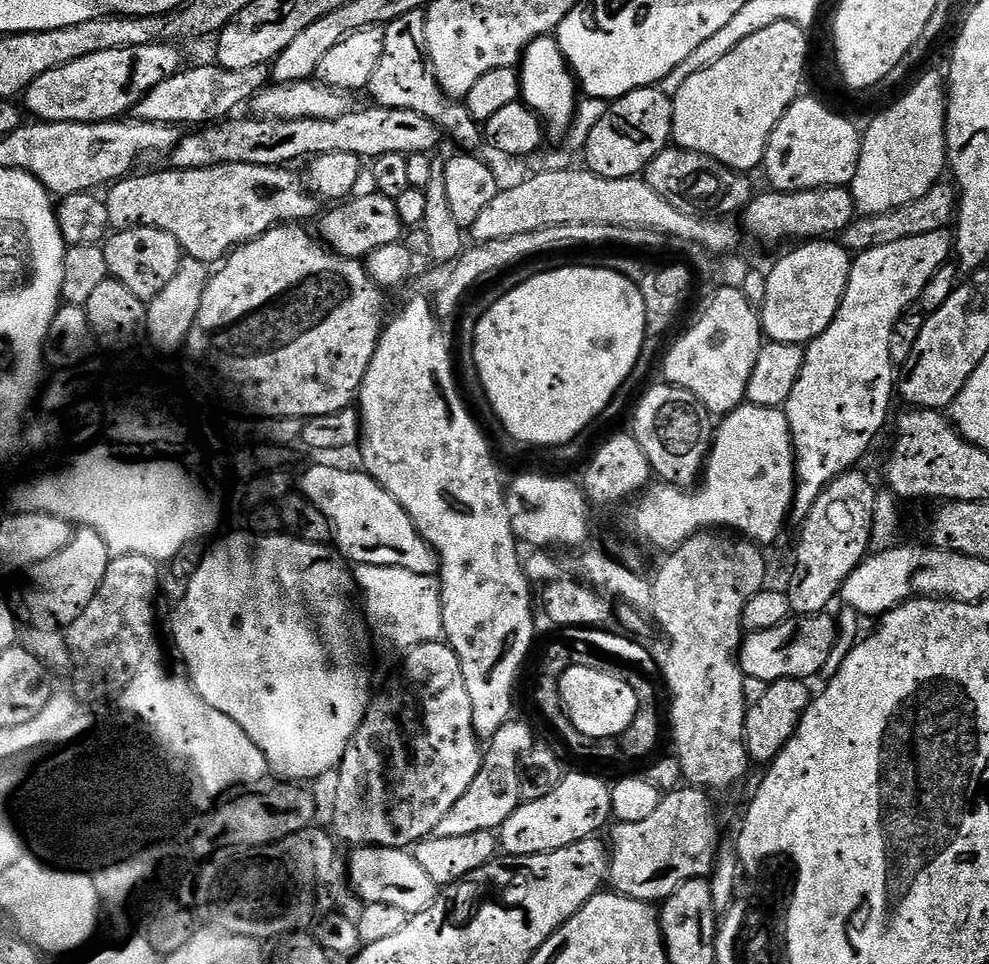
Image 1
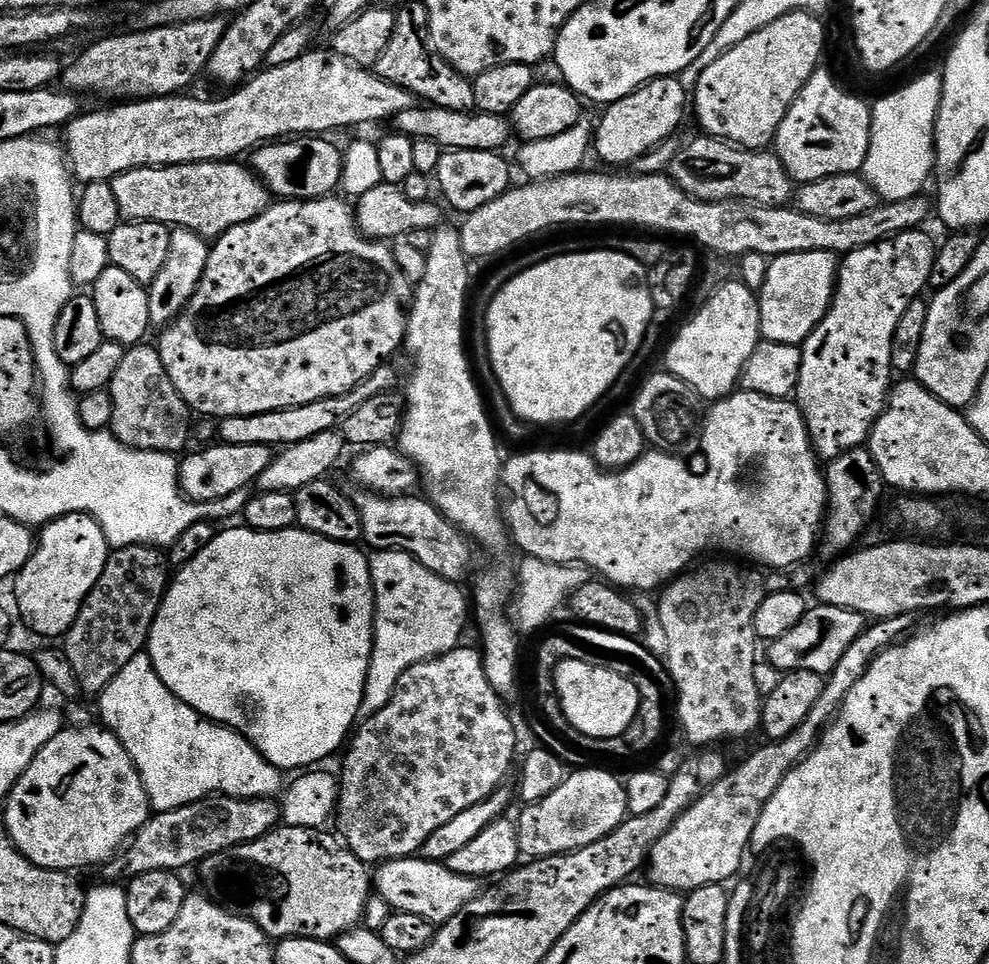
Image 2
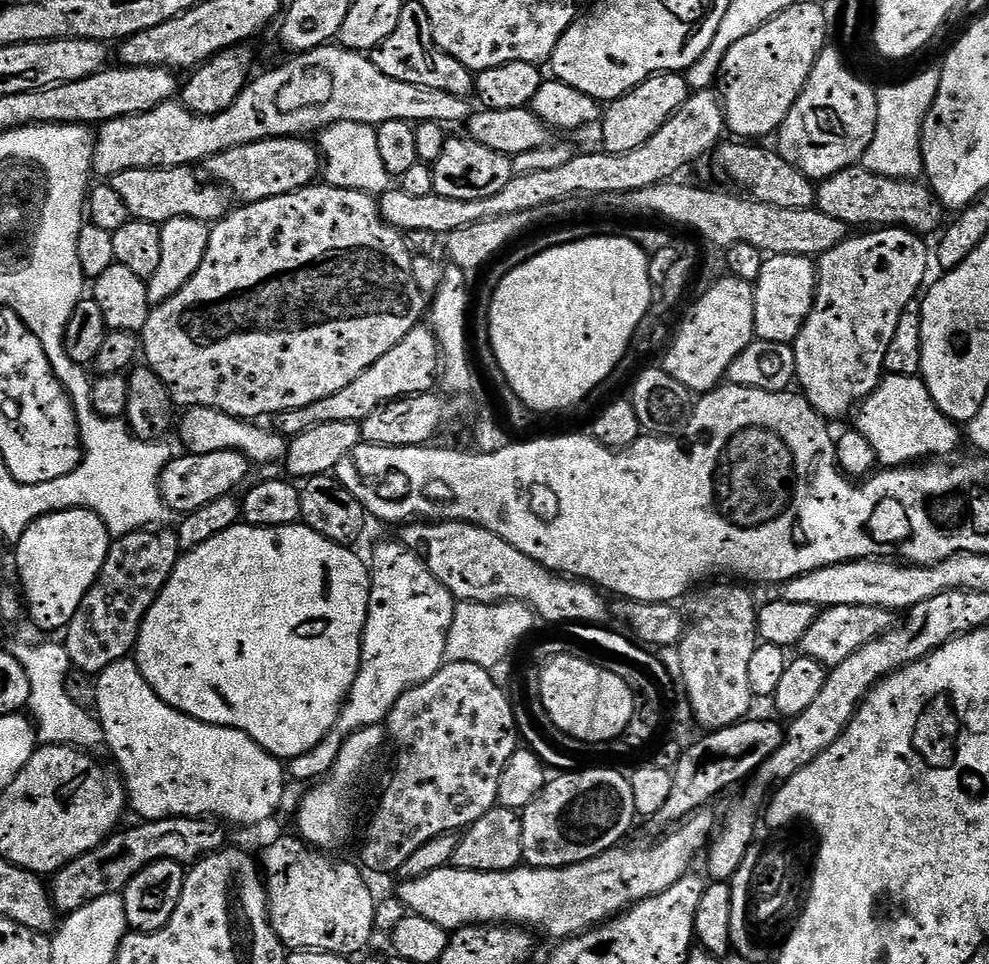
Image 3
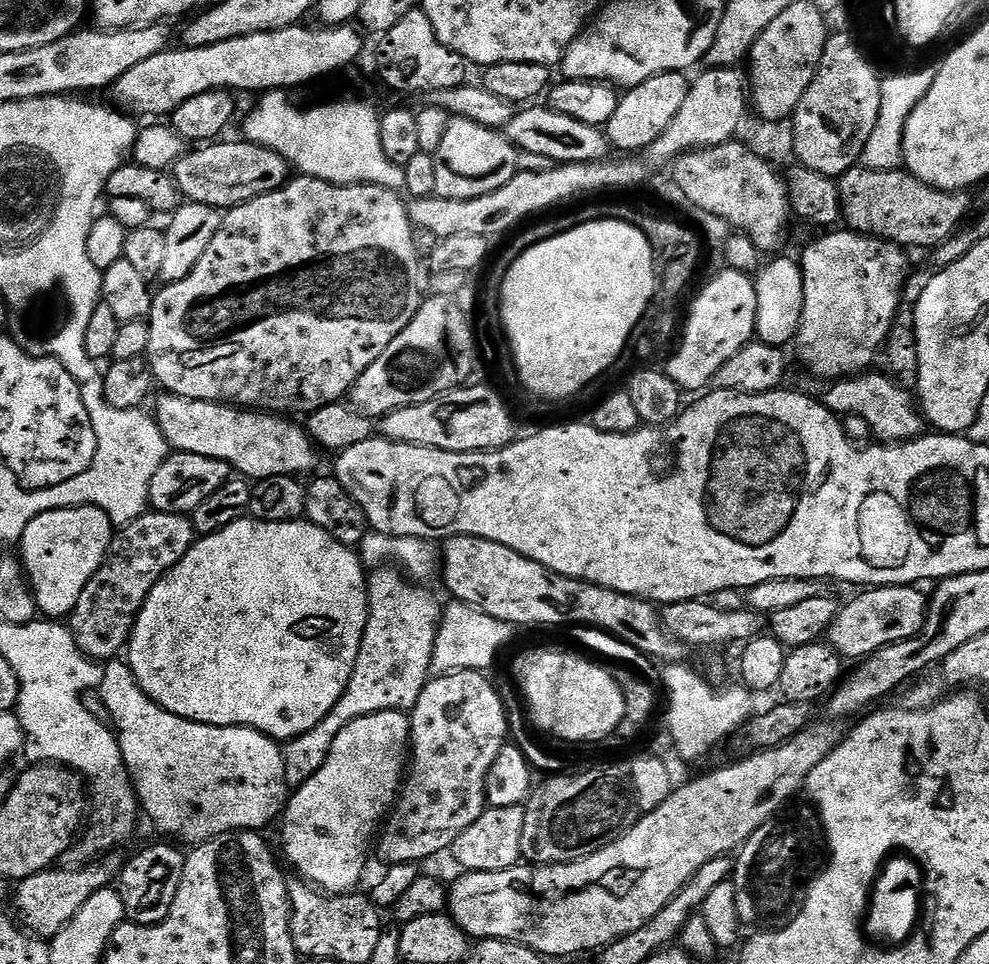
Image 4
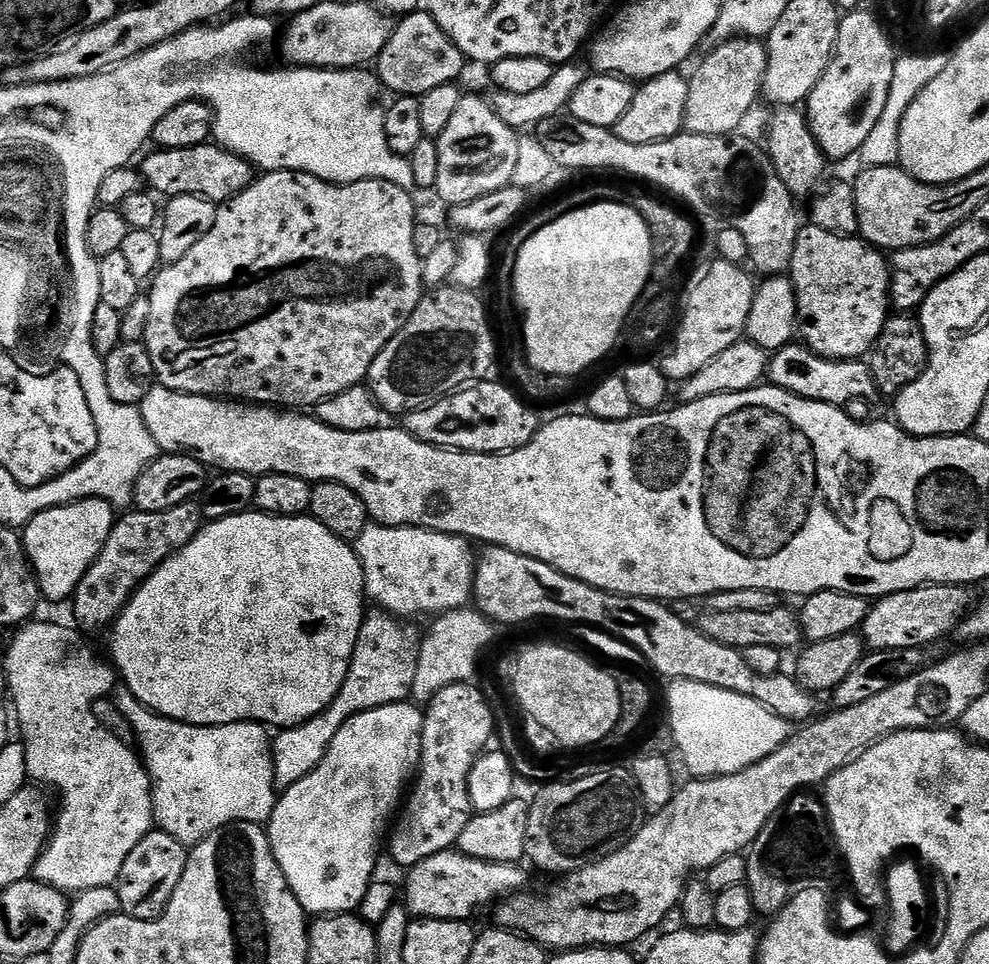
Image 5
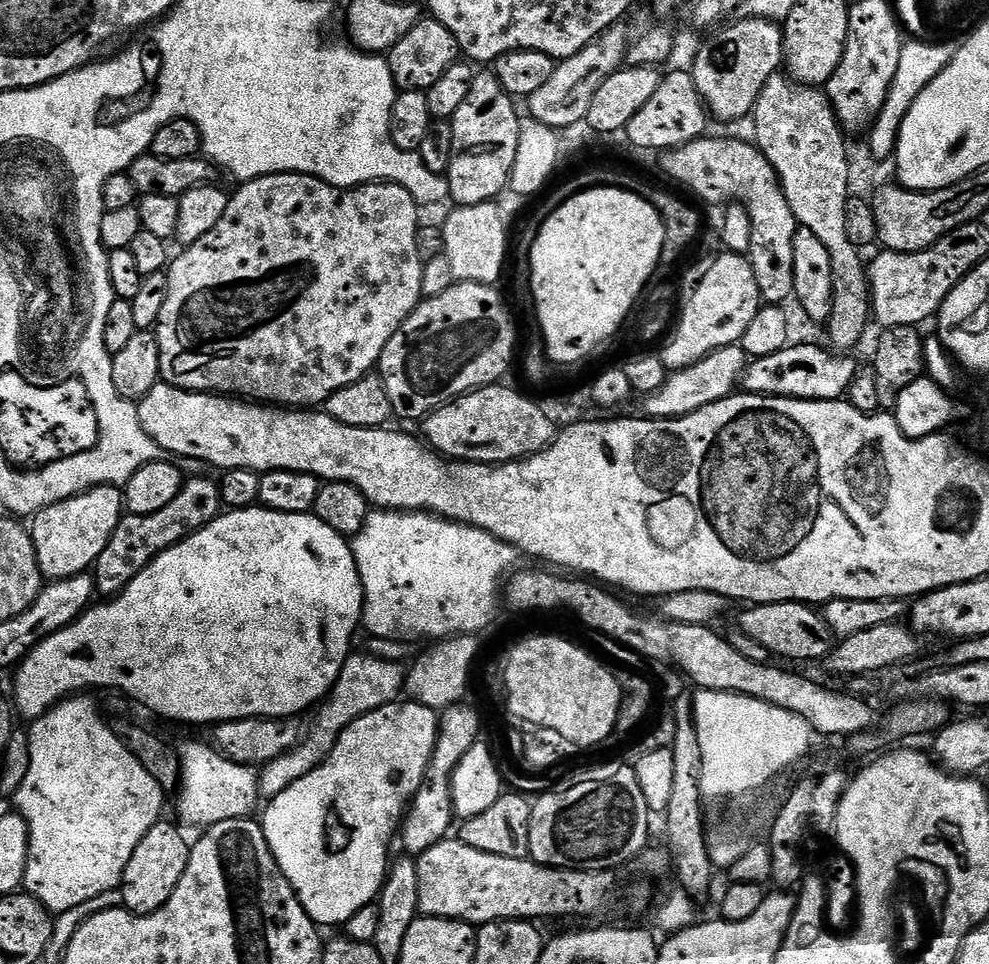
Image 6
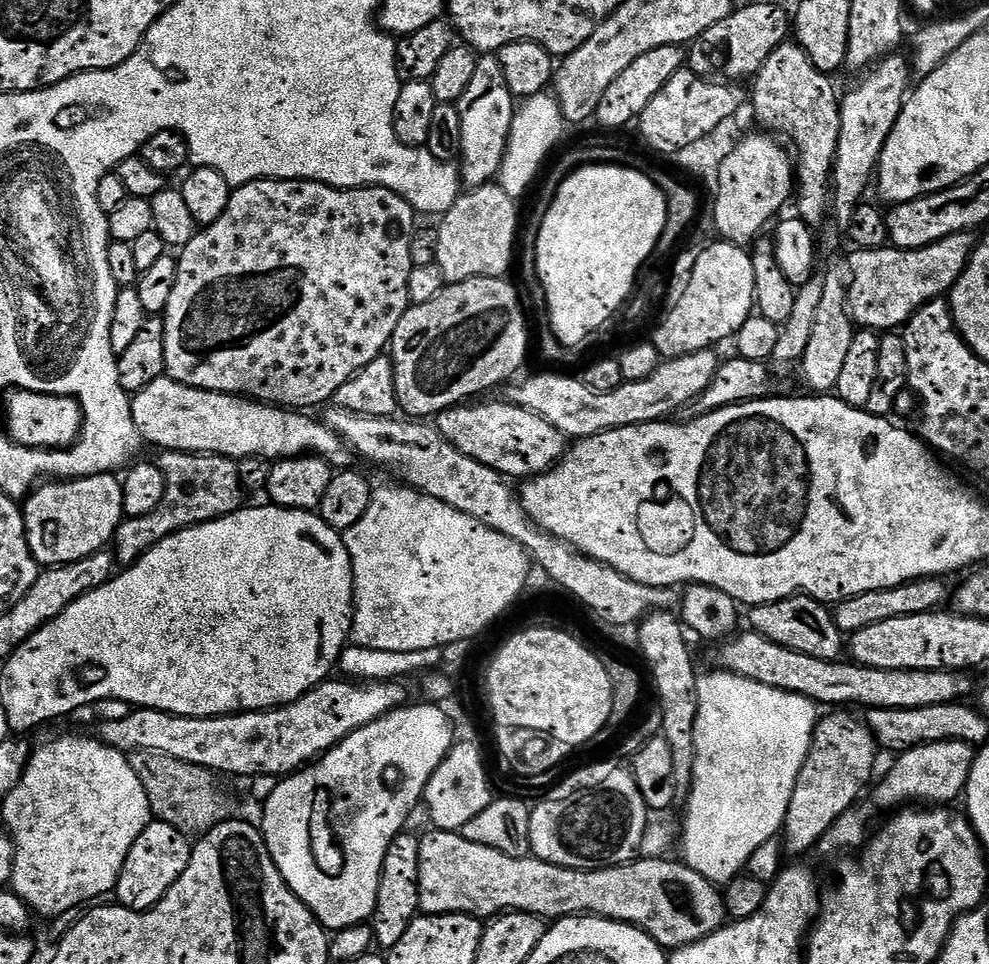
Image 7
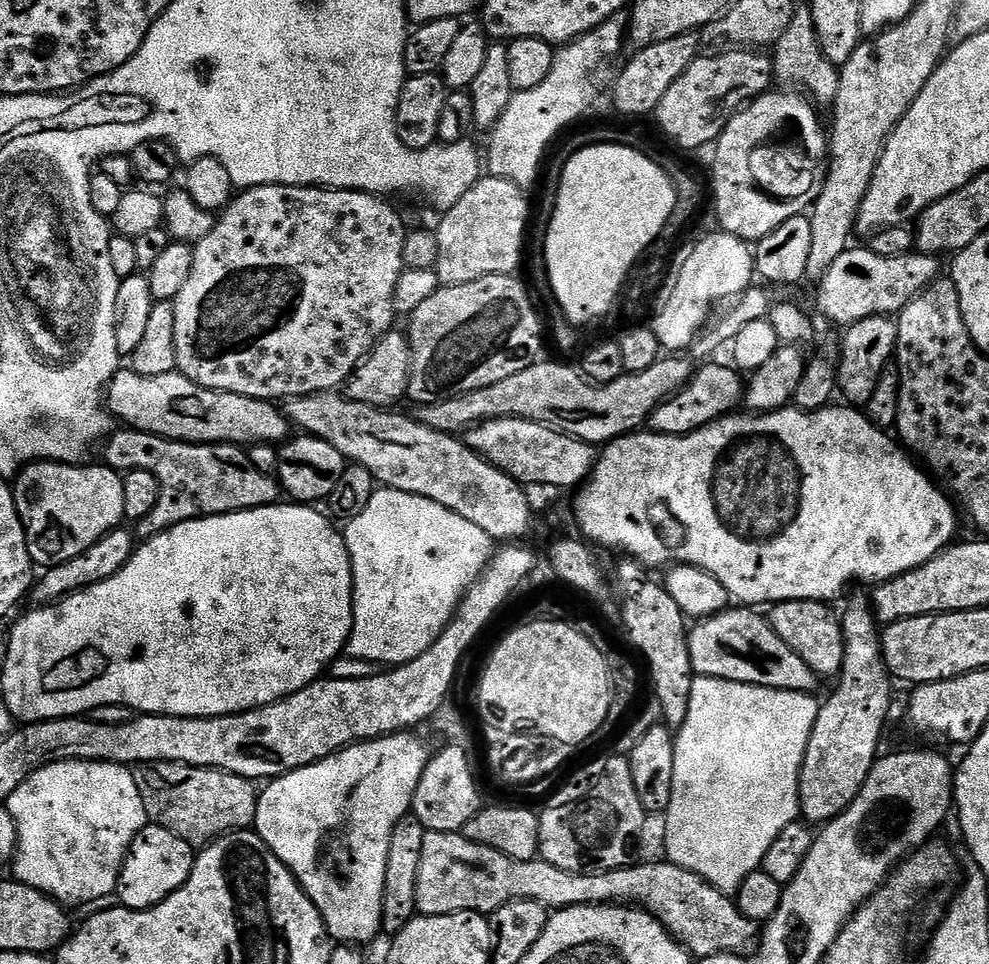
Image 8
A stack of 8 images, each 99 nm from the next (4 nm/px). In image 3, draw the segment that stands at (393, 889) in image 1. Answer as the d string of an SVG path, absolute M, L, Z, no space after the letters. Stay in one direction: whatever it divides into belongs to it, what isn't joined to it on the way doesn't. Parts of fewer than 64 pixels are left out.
M701 810L693 812L687 820L683 821L679 826L673 827L669 836L661 838L657 844L644 844L641 848L624 848L625 846L617 846L611 848L608 852L603 852L600 856L596 856L592 860L587 860L581 864L572 864L569 868L529 868L521 866L518 868L511 868L505 872L475 872L474 870L462 870L461 868L453 868L451 866L446 868L439 868L438 870L430 870L430 874L422 874L413 880L403 881L399 886L398 895L400 901L404 904L405 909L409 913L421 916L422 918L430 918L430 922L438 922L438 926L442 926L449 934L456 931L457 928L466 928L470 924L495 924L497 926L503 925L507 922L512 926L523 926L528 930L535 930L537 933L545 932L548 936L553 936L553 941L563 942L571 940L574 936L580 936L583 932L589 932L592 928L597 928L600 924L606 923L607 920L614 916L619 916L621 912L629 909L632 905L650 898L654 894L662 894L662 890L670 890L670 886L674 886L674 882L678 882L683 876L689 875L692 864L692 856L696 856L705 851L706 845L709 843L710 837L717 831L718 816L714 813L708 812L712 810Z

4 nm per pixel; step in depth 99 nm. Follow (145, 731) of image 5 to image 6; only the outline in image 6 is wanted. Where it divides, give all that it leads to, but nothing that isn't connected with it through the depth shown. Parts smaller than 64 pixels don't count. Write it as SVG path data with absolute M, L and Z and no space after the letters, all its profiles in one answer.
M188 740L178 748L180 760L180 782L176 808L188 824L211 826L227 820L238 820L249 815L248 812L258 801L258 772L255 767L239 764L216 751L211 743L199 744Z

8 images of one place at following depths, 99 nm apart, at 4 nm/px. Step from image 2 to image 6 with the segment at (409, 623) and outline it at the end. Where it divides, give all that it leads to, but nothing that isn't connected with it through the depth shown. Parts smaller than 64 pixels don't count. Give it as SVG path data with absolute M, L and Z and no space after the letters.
M367 654L349 655L347 662L338 674L336 684L328 693L323 704L315 713L316 721L309 732L303 733L302 739L293 748L286 750L269 764L263 765L258 772L258 792L265 801L273 800L286 786L294 786L298 778L306 778L325 758L332 753L334 746L340 740L340 735L348 729L358 718L370 714L387 704L397 703L405 691L405 669L399 663L390 660L378 660Z

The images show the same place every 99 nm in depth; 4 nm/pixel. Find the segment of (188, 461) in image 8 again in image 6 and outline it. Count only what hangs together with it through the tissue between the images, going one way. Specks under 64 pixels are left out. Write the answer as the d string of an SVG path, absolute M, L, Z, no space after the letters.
M204 476L185 479L180 493L170 506L162 506L158 514L149 516L121 515L118 526L106 542L106 550L98 554L94 565L96 590L101 597L119 596L126 587L156 556L161 556L168 548L173 548L179 540L185 540L193 532L202 530L217 516L221 515L220 486L215 479L207 480Z

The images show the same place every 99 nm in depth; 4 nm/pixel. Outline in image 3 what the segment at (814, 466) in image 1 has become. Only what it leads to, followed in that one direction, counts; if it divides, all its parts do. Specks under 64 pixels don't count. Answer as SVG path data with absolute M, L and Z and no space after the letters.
M903 226L865 232L865 236L853 235L819 257L816 301L794 341L799 391L829 422L847 412L849 415L880 385L886 346L898 330L902 310L925 287L928 258L930 262L930 248L924 245L923 235Z

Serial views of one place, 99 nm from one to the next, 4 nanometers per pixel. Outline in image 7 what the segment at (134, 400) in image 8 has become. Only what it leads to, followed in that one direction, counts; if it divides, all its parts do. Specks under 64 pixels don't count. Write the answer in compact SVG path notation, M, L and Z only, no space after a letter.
M167 378L150 382L150 386L146 386L146 390L135 393L135 395L131 397L131 401L132 413L134 414L134 426L138 426L141 437L143 437L147 443L149 440L150 443L157 444L157 449L160 450L167 450L170 452L202 452L206 456L229 456L231 460L237 462L243 462L253 458L275 462L278 460L285 460L291 456L309 455L320 457L320 459L332 465L333 469L336 470L348 470L353 467L352 460L354 461L354 453L351 447L345 444L344 439L340 437L334 429L329 428L328 425L324 423L323 419L316 417L315 420L312 414L301 414L299 411L291 408L277 408L274 404L266 404L247 396L233 396L231 392L208 392L204 388L191 388L185 384L179 384L177 380L170 380Z

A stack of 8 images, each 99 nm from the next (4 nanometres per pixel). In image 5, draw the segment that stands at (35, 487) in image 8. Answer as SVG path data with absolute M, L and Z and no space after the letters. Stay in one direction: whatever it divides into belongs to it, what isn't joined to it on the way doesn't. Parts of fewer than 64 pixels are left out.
M77 500L75 504L62 504L34 517L22 529L24 549L36 571L40 595L45 601L67 601L76 593L78 582L98 558L114 523L114 509L105 500Z

